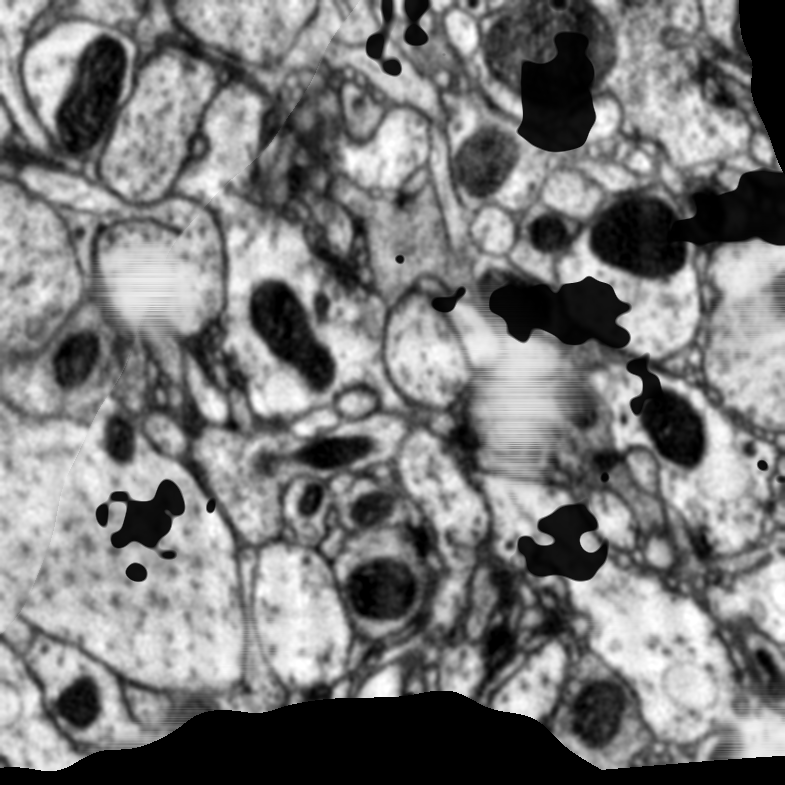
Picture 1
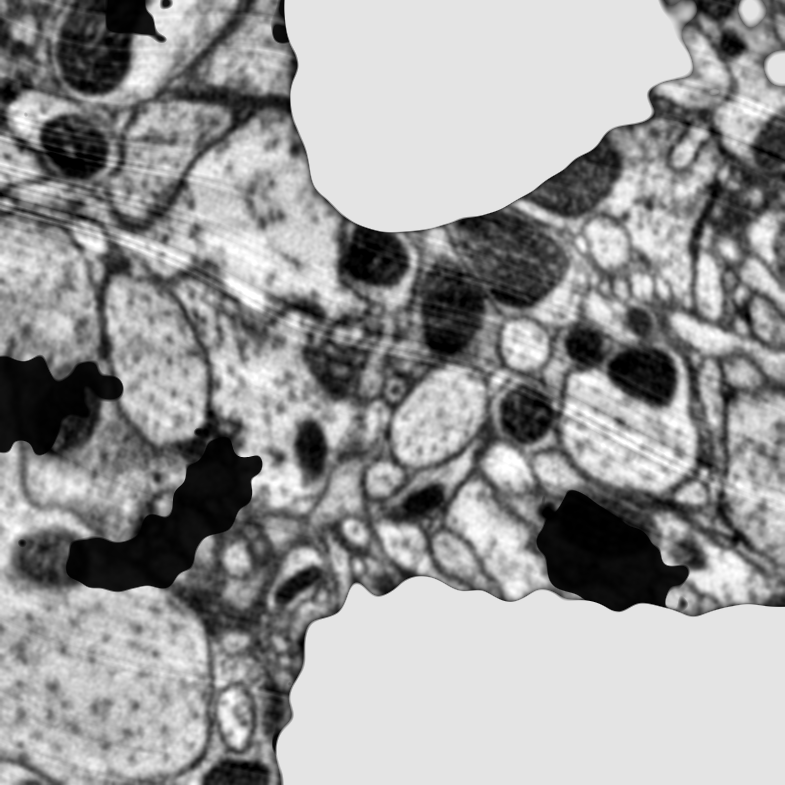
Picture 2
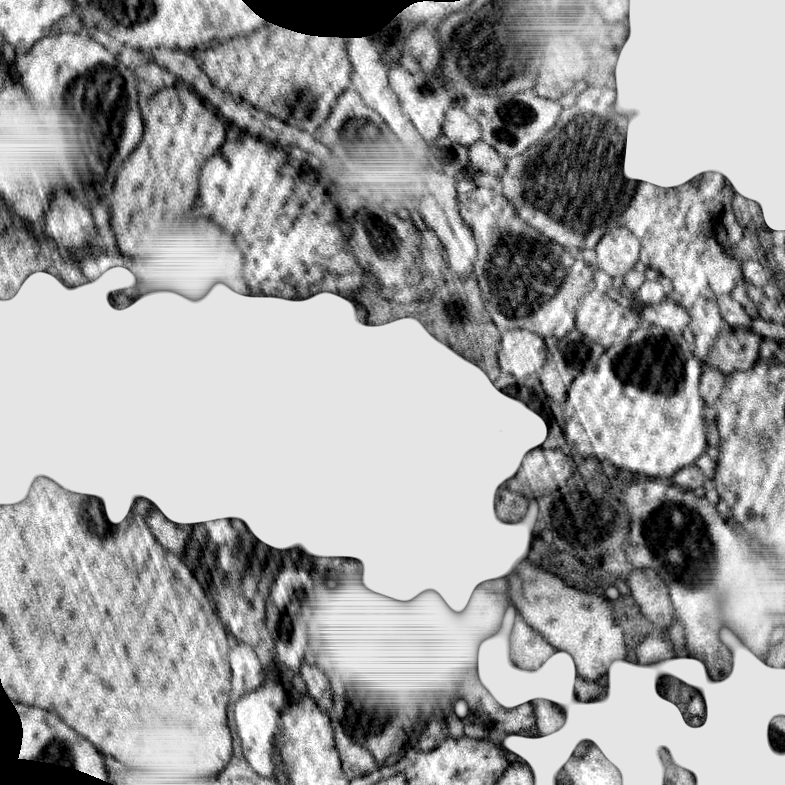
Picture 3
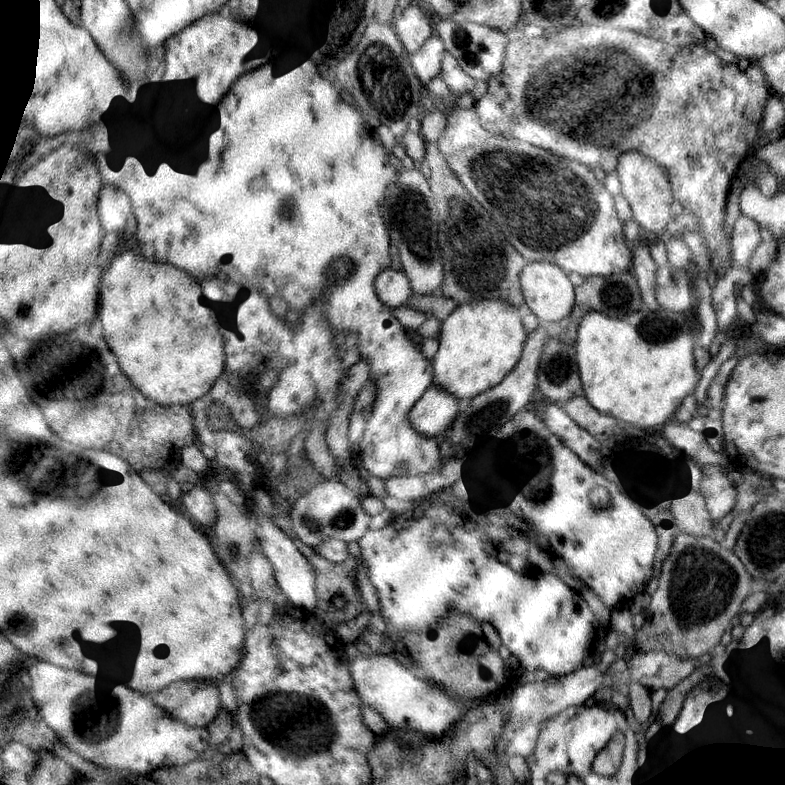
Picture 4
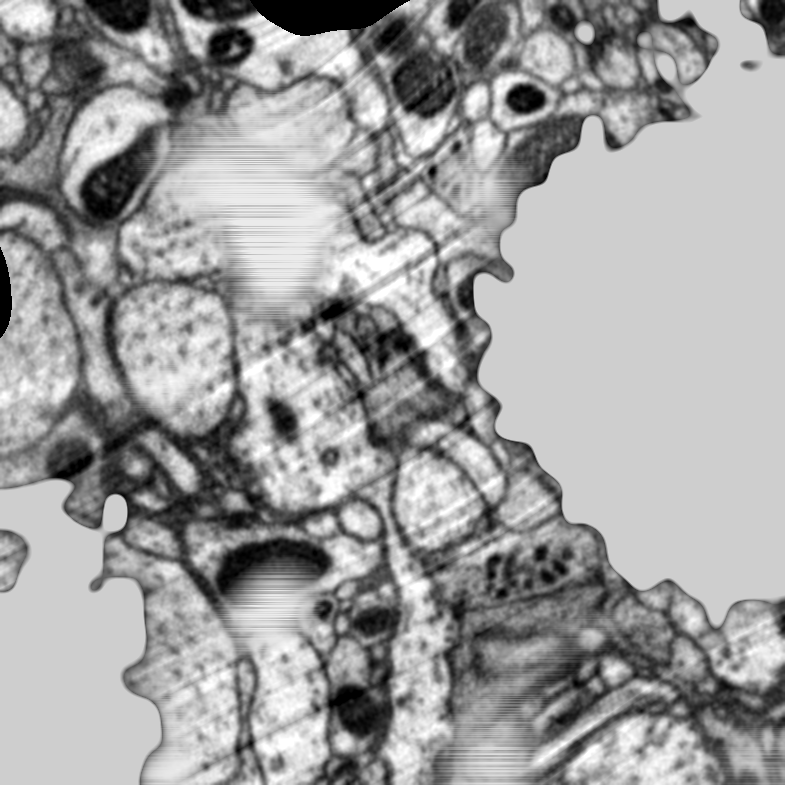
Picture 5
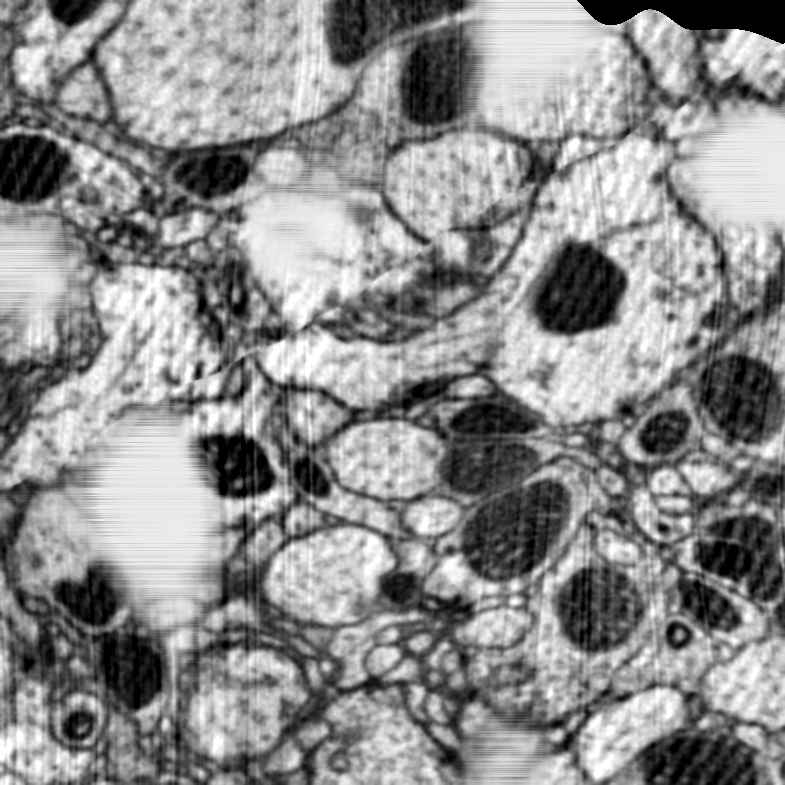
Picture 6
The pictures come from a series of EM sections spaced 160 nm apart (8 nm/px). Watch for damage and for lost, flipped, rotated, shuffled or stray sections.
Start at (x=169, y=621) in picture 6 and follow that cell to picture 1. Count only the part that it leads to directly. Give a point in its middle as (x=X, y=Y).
(x=643, y=466)

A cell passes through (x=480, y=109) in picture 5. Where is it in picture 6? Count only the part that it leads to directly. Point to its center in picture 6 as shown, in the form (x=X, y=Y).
(x=665, y=481)

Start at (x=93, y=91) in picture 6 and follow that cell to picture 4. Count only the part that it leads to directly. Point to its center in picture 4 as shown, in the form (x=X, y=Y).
(x=196, y=703)

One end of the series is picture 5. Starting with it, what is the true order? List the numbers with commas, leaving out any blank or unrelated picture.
5, 1, 3, 2, 4, 6

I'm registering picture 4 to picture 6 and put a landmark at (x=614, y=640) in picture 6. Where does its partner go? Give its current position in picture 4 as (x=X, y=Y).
(x=633, y=64)

